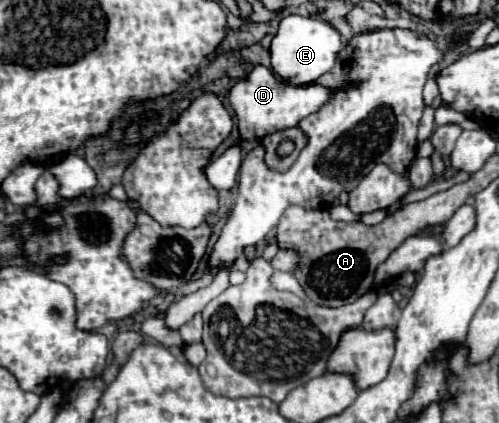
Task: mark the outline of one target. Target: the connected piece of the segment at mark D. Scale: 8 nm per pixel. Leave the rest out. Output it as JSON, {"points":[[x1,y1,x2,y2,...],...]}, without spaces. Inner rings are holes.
{"points":[[257,65,245,79,233,85,229,91,229,105,235,113,237,127,243,141,261,141,265,135,277,133,281,129,297,127,301,119,315,113,325,101,331,97,329,89,321,85,303,85,303,87,291,87,285,81,279,81,277,75,273,75,267,67]]}

